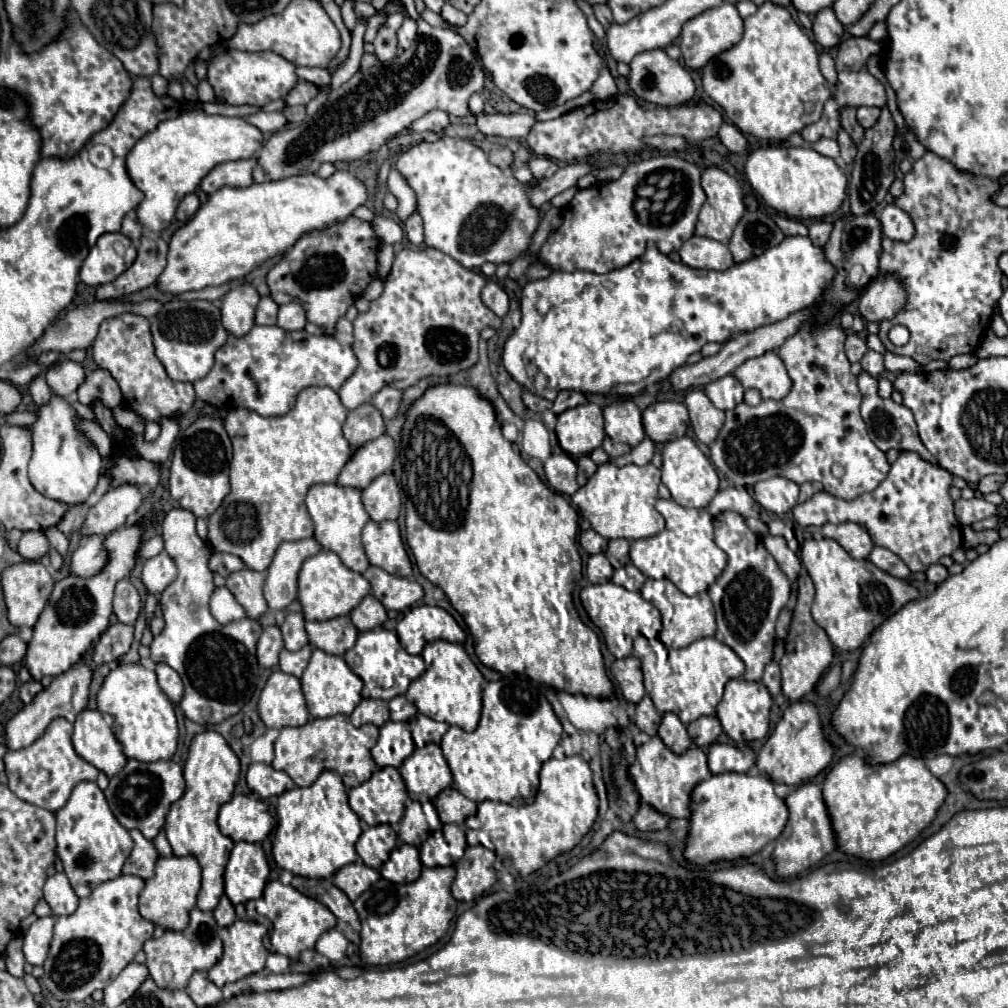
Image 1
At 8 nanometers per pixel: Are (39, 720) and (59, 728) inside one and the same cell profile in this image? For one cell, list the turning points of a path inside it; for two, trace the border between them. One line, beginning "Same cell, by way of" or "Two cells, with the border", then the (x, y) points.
Two cells, with the border (10, 749), (19, 750), (19, 748), (26, 748), (33, 744), (37, 738), (45, 734), (49, 724), (55, 718), (66, 718), (69, 722), (74, 723)

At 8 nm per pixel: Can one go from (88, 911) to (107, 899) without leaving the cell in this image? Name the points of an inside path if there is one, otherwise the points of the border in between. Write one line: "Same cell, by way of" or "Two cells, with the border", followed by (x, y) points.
Same cell, by way of (96, 903)

